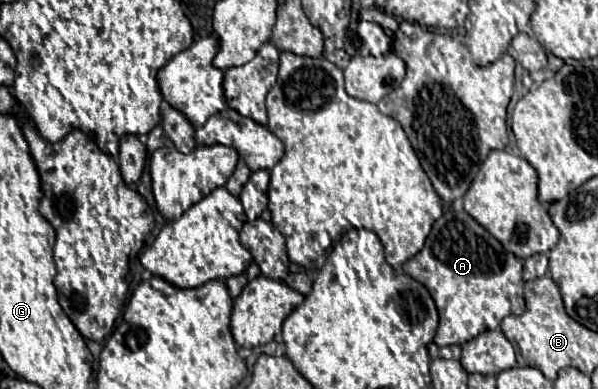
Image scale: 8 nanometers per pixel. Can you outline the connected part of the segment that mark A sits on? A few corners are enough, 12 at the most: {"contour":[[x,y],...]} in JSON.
{"contour":[[448,211],[404,263],[438,347],[522,315],[522,261]]}

